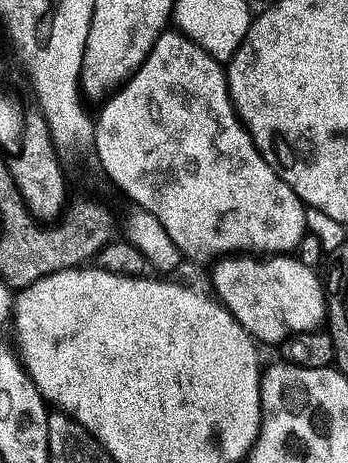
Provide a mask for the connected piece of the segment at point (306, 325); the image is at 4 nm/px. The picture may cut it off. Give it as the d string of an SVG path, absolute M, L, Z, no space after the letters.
M227 256L213 263L214 290L217 301L249 332L255 343L267 342L275 348L297 334L312 334L326 322L327 300L325 283L310 266L297 262L294 256Z

